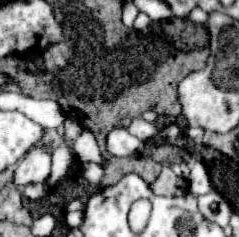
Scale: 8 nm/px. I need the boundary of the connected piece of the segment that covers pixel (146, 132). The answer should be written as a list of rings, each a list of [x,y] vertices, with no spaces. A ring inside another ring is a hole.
[[[135,118],[133,122],[131,122],[131,126],[129,126],[129,132],[135,136],[135,138],[139,138],[139,140],[151,140],[159,130],[155,128],[155,124],[151,124],[151,122],[145,122],[143,118]]]

